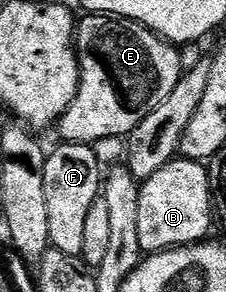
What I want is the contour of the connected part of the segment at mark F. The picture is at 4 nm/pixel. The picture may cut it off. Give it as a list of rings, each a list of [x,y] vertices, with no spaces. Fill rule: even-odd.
[[[64,142],[58,146],[45,161],[45,206],[49,208],[50,246],[61,253],[82,256],[85,217],[93,201],[100,198],[105,171],[95,155],[94,146]]]

